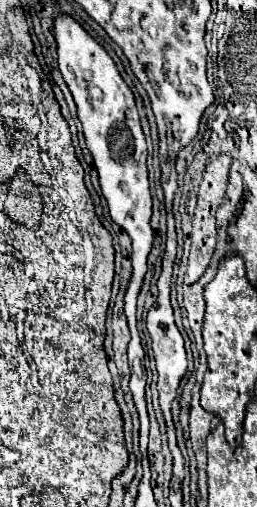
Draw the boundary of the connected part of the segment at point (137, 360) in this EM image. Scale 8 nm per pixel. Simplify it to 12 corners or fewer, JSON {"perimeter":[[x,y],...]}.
{"perimeter":[[56,16],[58,68],[78,106],[110,218],[132,238],[124,298],[130,390],[146,460],[136,302],[152,248],[147,143],[108,52]]}

